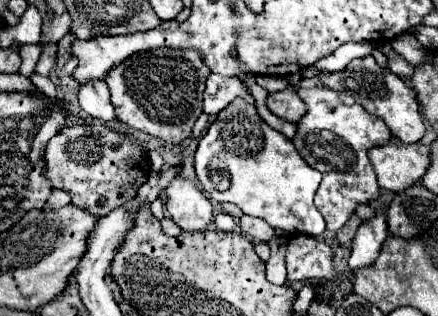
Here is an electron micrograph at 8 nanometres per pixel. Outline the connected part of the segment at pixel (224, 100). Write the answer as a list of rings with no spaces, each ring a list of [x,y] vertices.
[[[210,74],[206,80],[206,92],[204,92],[204,112],[208,112],[210,116],[216,116],[222,108],[226,108],[238,96],[254,102],[254,98],[248,94],[248,90],[242,86],[238,78]]]

